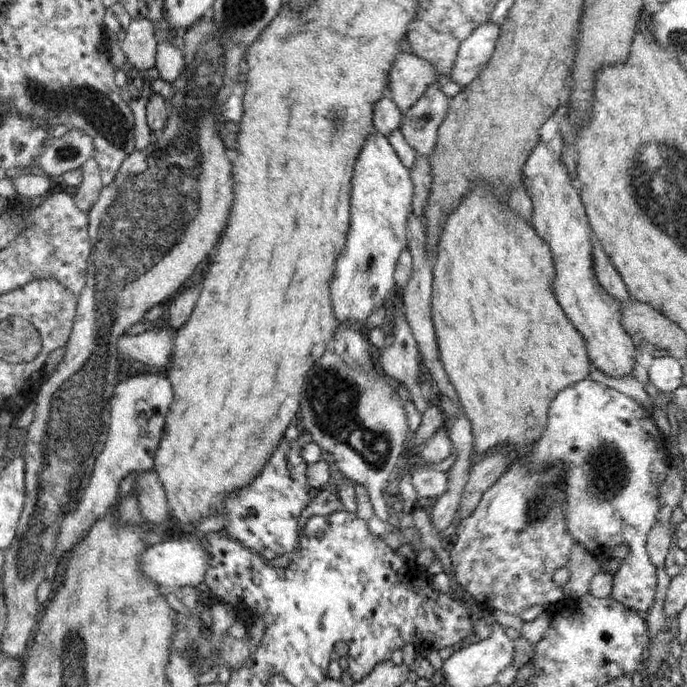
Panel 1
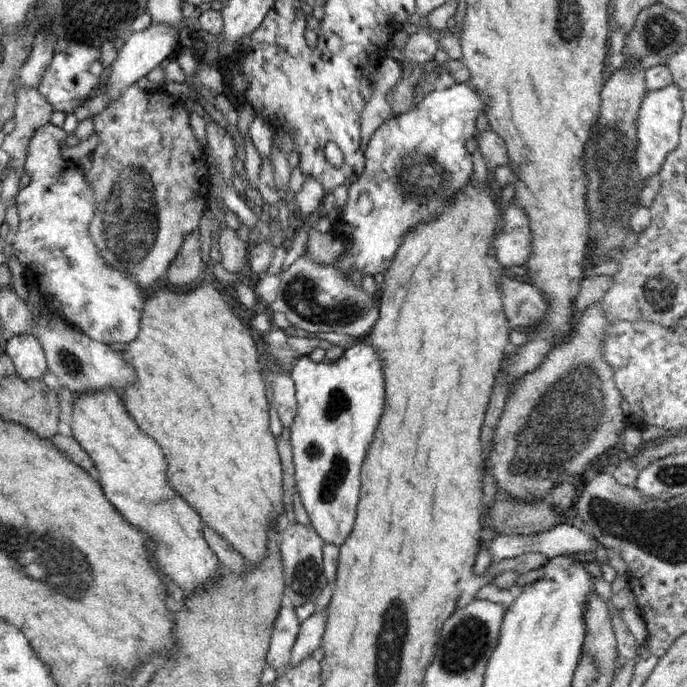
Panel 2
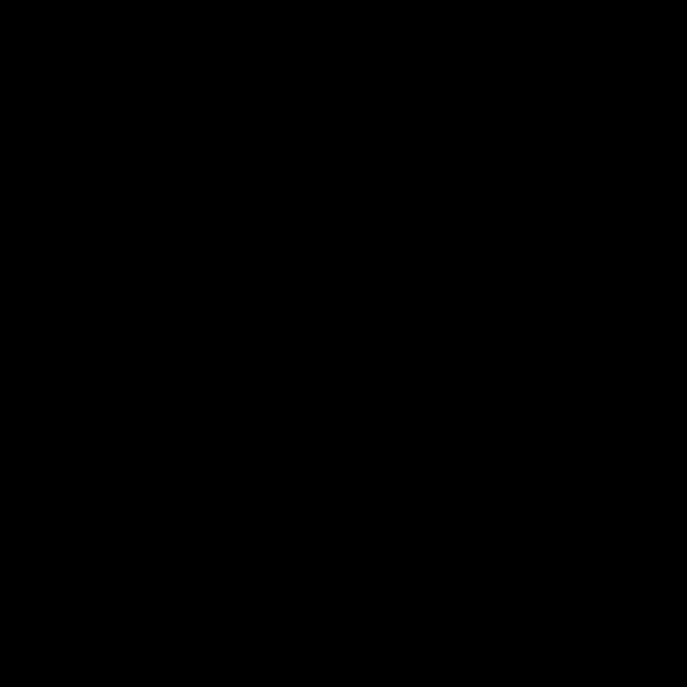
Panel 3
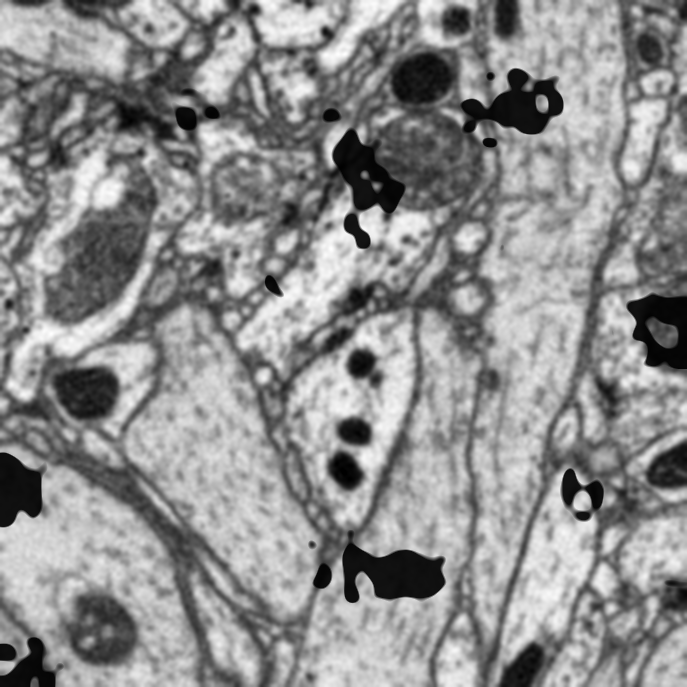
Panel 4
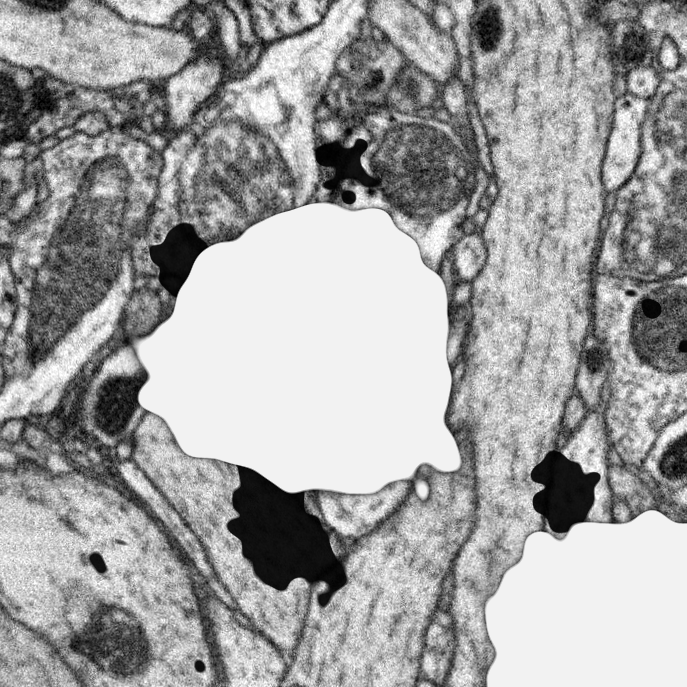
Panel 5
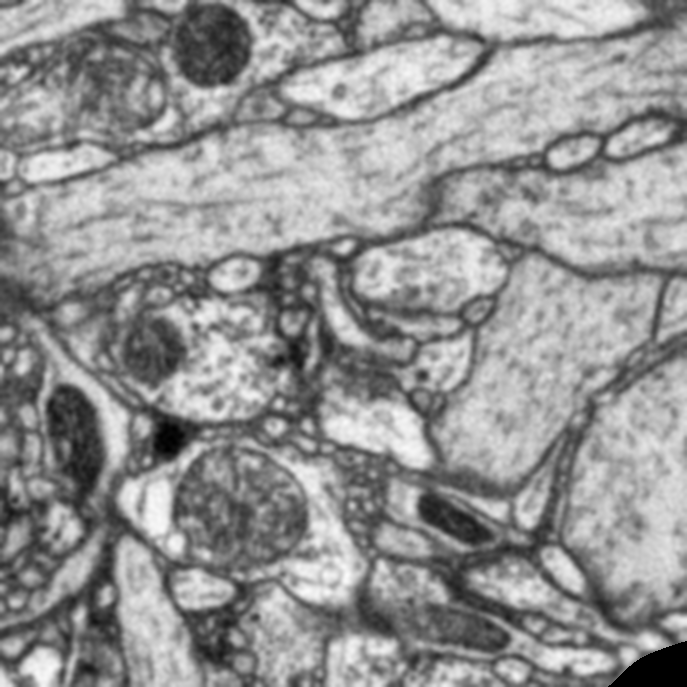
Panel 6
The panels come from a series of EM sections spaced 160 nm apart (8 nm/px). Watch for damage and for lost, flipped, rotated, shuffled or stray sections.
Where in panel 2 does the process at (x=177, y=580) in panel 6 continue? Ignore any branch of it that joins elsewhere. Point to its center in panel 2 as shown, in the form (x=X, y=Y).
(x=247, y=11)

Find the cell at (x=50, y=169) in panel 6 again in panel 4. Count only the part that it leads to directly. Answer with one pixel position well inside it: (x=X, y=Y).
(x=647, y=117)

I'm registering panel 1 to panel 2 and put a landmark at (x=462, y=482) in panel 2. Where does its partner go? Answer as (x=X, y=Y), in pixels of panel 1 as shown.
(x=245, y=174)

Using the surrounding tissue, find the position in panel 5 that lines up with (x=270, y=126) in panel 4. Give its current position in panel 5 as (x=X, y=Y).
(x=262, y=119)

